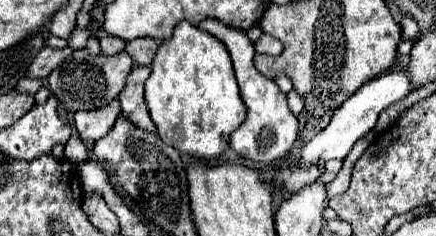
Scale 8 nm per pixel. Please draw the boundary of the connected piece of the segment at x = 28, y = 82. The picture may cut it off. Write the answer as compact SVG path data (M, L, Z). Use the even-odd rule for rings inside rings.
M22 77L22 79L20 79L20 83L16 85L16 89L18 89L20 93L30 93L30 95L34 95L40 87L42 87L42 81L36 81L36 79L26 79L26 77Z

